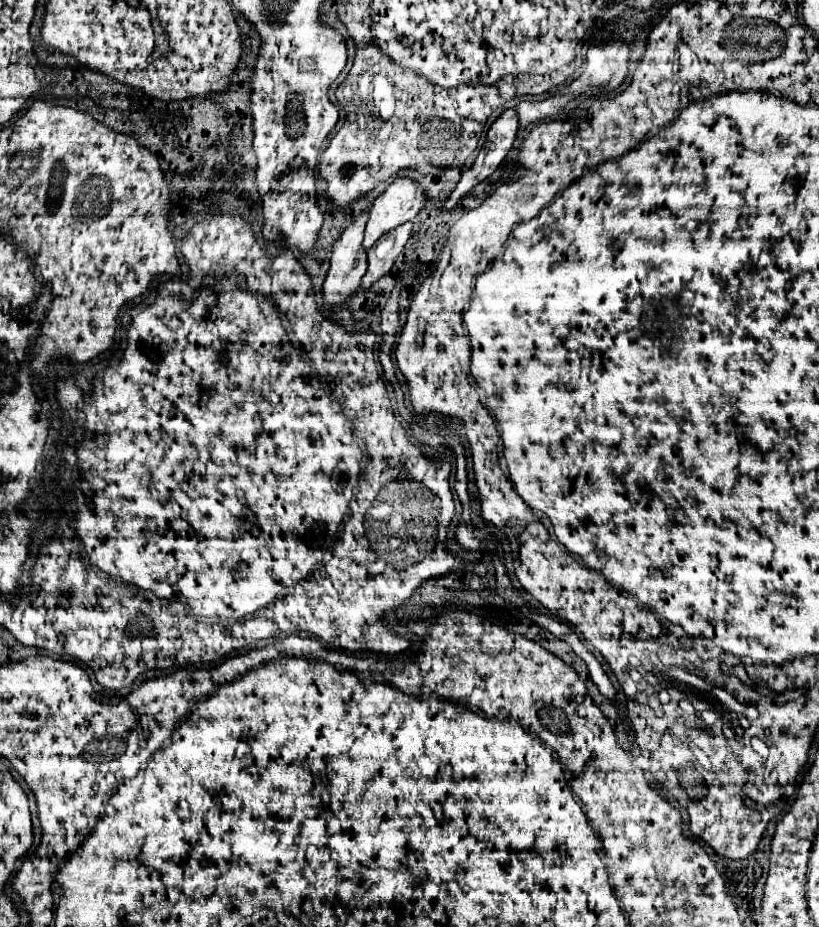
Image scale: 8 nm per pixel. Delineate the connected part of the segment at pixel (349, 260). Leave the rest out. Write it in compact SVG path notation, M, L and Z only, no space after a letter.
M364 211L334 243L330 269L322 285L322 299L328 311L344 303L360 287L362 275L366 273L366 253L362 253L362 233L368 211Z

